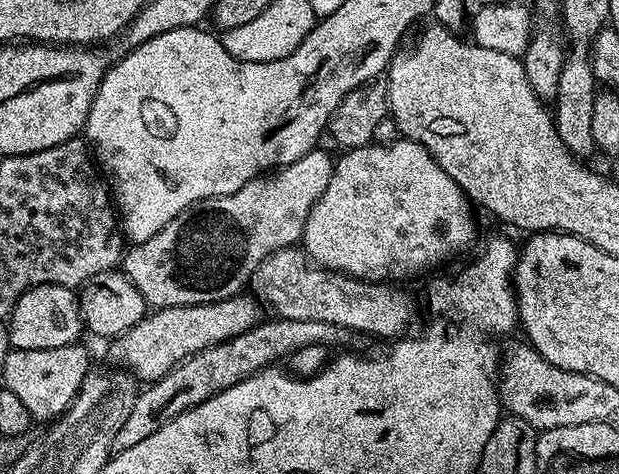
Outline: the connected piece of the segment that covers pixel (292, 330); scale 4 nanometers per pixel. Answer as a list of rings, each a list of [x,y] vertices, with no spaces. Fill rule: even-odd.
[[[276,318],[271,321],[261,320],[257,322],[254,328],[242,332],[230,340],[219,342],[210,348],[200,350],[182,364],[178,364],[170,372],[166,372],[166,376],[162,376],[157,382],[147,383],[137,393],[129,418],[122,424],[121,430],[117,435],[114,436],[114,441],[111,445],[113,454],[120,454],[126,451],[127,448],[132,448],[144,439],[144,436],[154,436],[154,432],[158,432],[158,428],[162,428],[162,424],[170,424],[170,420],[174,420],[174,416],[178,416],[182,412],[186,412],[190,408],[210,400],[210,396],[214,396],[218,392],[238,384],[250,376],[254,376],[259,370],[267,370],[268,367],[277,365],[281,361],[279,358],[288,358],[292,354],[293,358],[298,360],[302,356],[299,350],[304,350],[307,346],[344,346],[340,348],[348,348],[351,347],[348,345],[351,344],[352,338],[354,339],[353,331],[334,324],[326,324],[325,322],[315,322],[314,320],[302,320],[299,322],[298,320],[286,320],[285,318]]]

